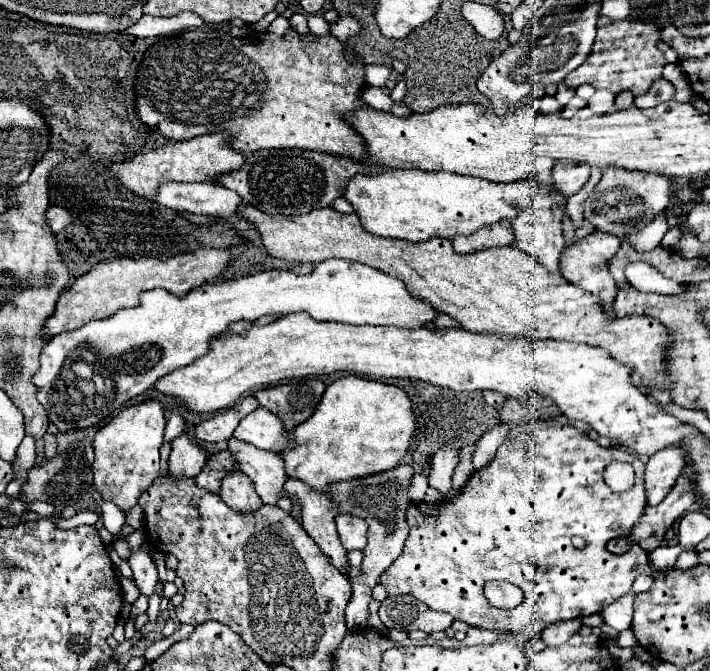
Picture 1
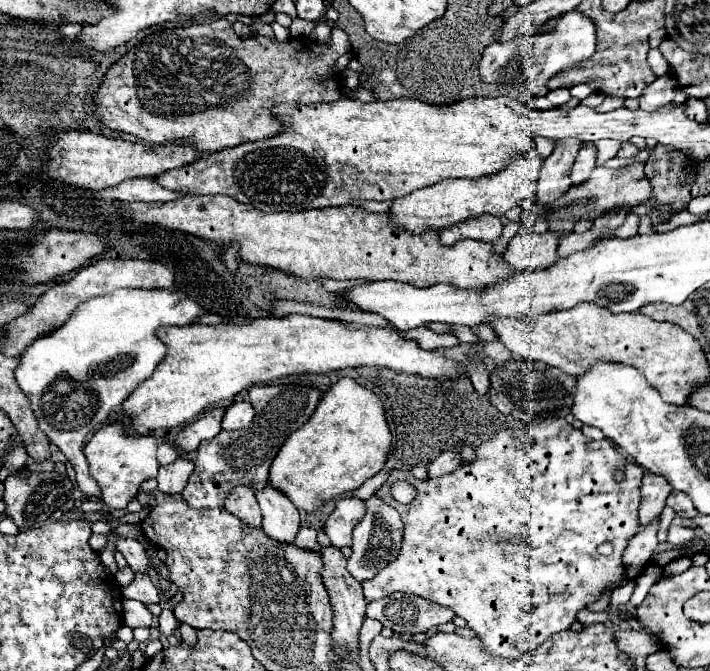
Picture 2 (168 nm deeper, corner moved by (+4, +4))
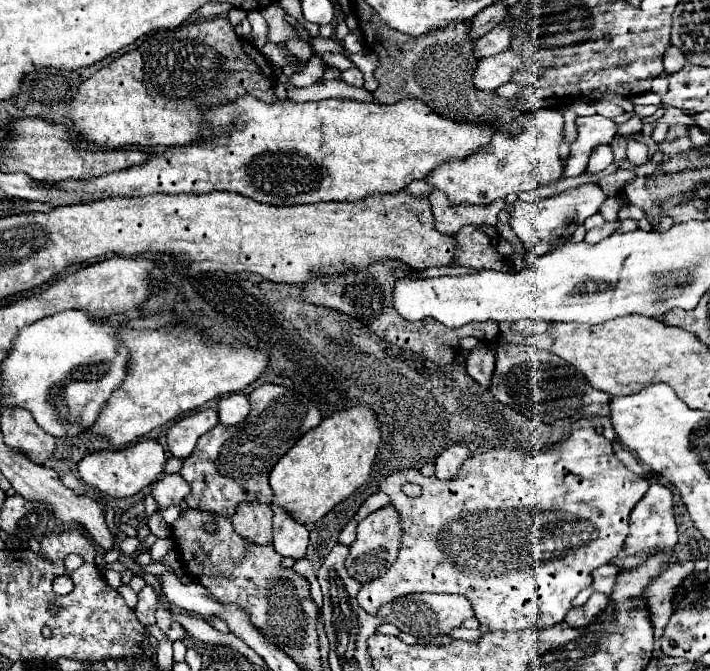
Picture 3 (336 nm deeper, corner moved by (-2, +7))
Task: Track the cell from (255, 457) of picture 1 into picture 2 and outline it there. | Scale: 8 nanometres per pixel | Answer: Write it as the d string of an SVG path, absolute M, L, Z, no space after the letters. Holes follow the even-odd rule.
M271 484L261 488L261 492L255 490L255 496L263 512L263 532L275 542L293 542L299 530L299 510L291 504L291 500L281 490L273 488Z

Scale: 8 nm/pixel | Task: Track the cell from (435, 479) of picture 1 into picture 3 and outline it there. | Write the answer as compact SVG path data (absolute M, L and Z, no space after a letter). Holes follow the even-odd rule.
M453 445L447 451L443 451L435 461L435 475L437 479L451 481L459 475L463 461L471 455L471 451L465 445Z

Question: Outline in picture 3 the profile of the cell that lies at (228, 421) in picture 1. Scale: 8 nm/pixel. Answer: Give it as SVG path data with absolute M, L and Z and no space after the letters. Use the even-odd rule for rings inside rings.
M203 409L193 415L187 415L173 423L173 427L167 431L167 447L173 457L185 459L191 455L197 439L213 429L219 423L217 411L213 409Z

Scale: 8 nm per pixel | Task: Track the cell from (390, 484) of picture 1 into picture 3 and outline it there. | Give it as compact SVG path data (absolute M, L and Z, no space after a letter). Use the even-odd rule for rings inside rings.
M389 505L385 509L379 509L375 513L371 513L367 519L363 519L357 527L357 541L353 541L353 545L349 547L349 557L345 559L345 569L347 573L363 583L369 583L377 577L381 577L397 559L399 553L399 545L401 545L401 519L399 513Z

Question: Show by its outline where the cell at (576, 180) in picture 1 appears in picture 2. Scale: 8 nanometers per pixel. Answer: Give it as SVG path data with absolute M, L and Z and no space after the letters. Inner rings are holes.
M583 148L581 152L583 152L583 154L577 156L577 160L573 162L573 168L571 168L571 172L569 172L569 178L571 178L573 184L585 182L585 180L589 178L591 170L595 168L595 156L593 156L593 154L591 154L591 156L585 154L585 152L587 152L585 148Z

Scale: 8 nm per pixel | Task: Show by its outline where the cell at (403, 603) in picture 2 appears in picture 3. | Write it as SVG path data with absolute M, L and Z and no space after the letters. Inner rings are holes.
M415 593L403 599L397 599L379 611L381 617L387 617L393 625L399 627L403 633L411 633L417 637L437 637L437 635L449 635L451 629L461 627L465 619L471 619L475 613L471 609L471 601L461 595L429 595L429 593Z

